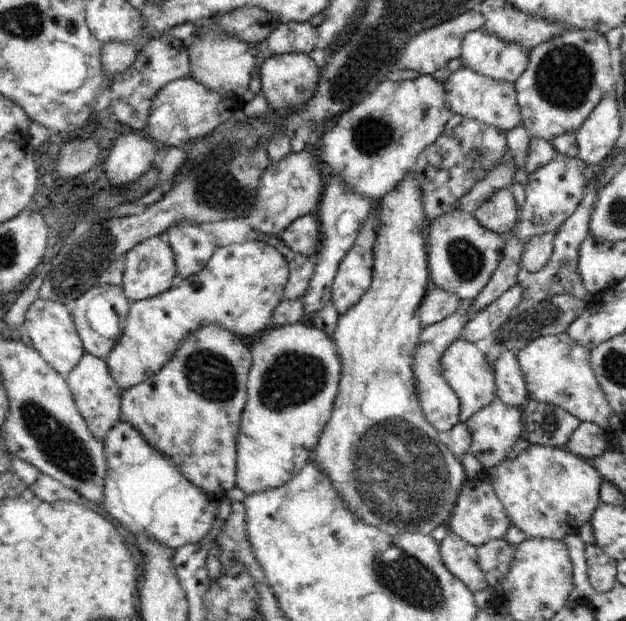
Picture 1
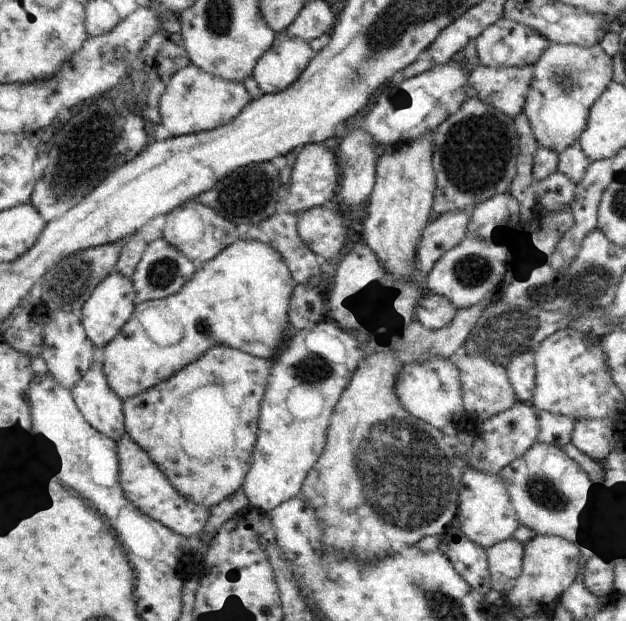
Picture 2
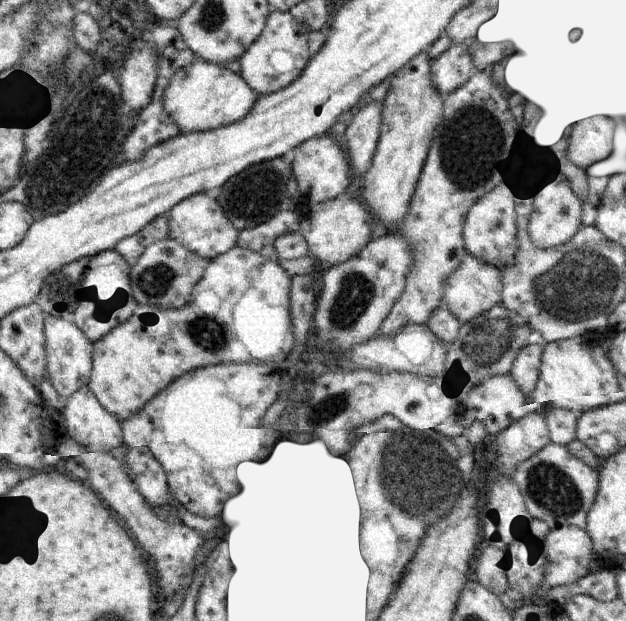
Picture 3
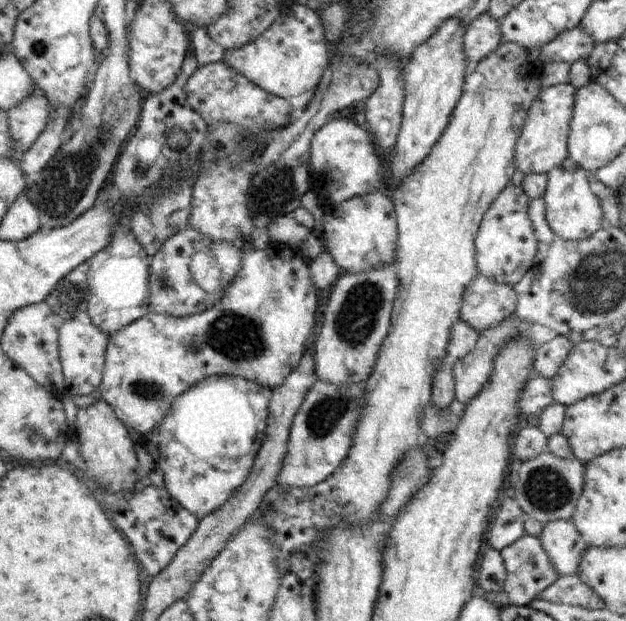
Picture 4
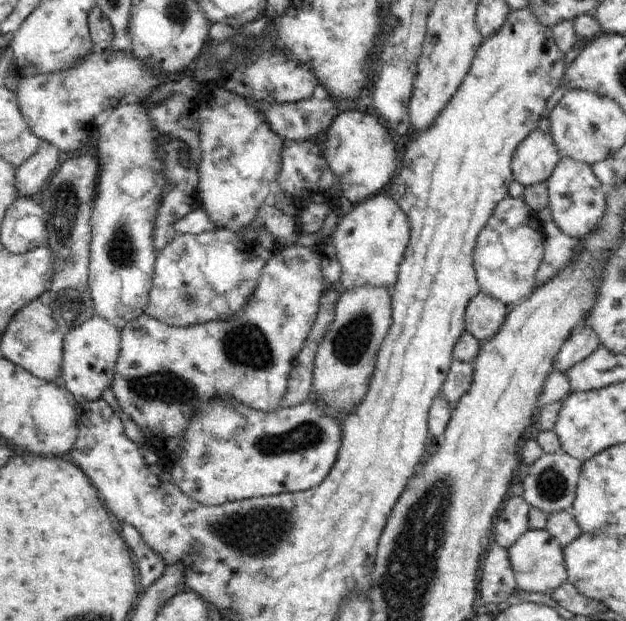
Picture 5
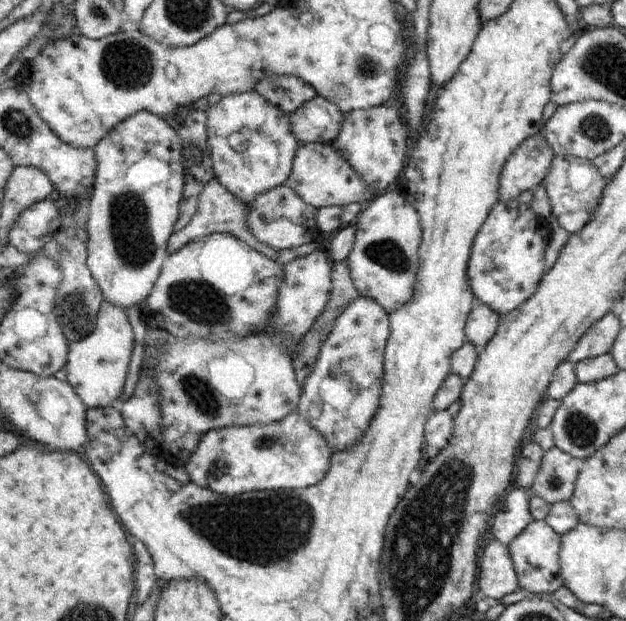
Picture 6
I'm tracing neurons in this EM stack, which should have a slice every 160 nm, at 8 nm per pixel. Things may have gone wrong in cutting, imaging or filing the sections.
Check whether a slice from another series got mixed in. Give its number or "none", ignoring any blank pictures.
none

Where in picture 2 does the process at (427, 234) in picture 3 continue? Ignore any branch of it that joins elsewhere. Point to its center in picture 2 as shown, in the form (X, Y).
(475, 150)

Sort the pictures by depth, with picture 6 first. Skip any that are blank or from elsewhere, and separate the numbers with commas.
6, 5, 4, 3, 2, 1

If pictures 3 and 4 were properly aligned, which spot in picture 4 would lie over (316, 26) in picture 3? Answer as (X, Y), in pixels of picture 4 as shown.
(325, 25)

